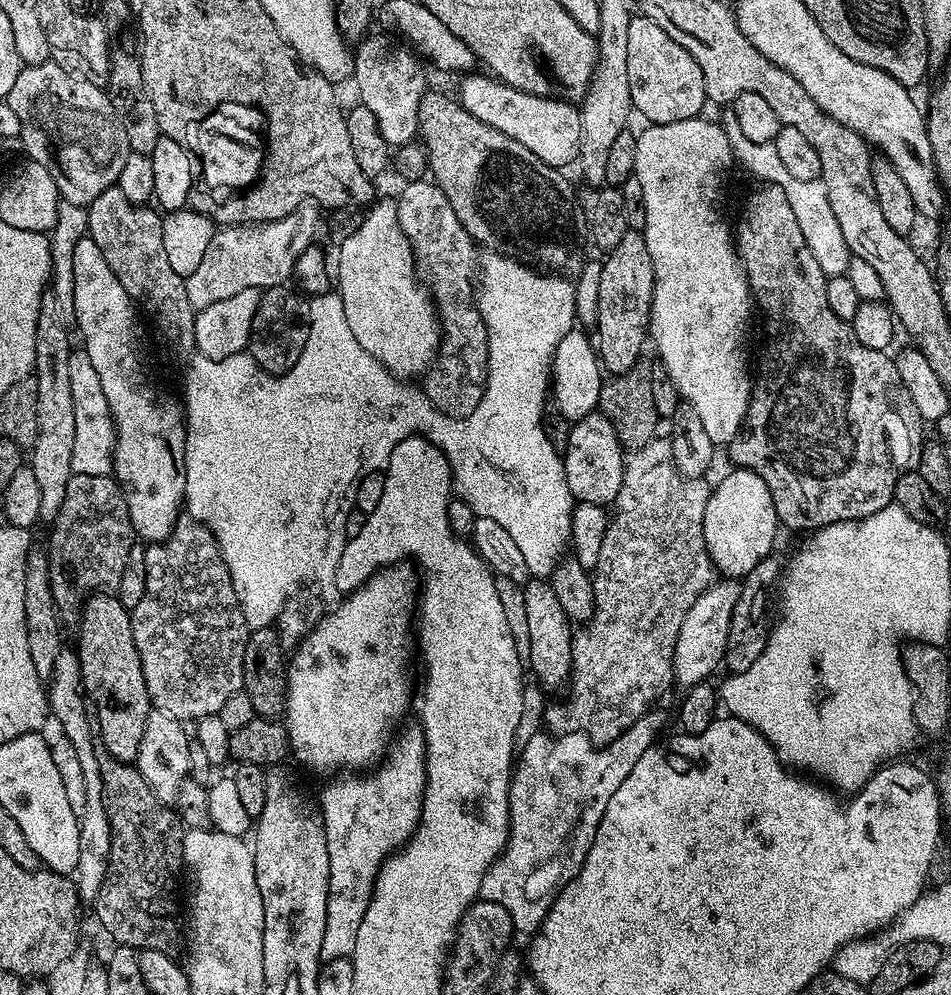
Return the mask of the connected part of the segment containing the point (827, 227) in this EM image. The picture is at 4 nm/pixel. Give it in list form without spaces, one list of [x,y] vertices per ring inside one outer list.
[[[731,110],[724,112],[722,127],[724,133],[729,138],[733,157],[739,163],[741,160],[754,175],[761,179],[760,181],[777,184],[782,190],[782,194],[786,194],[786,202],[790,202],[790,210],[794,210],[794,218],[798,218],[798,226],[802,229],[802,236],[806,238],[806,246],[810,246],[810,254],[814,254],[814,259],[818,262],[818,266],[822,266],[824,275],[827,277],[845,275],[848,271],[848,257],[850,253],[846,246],[846,238],[842,238],[842,226],[838,226],[838,218],[834,218],[834,210],[830,210],[830,198],[826,194],[824,183],[820,179],[802,182],[802,178],[792,177],[786,171],[786,165],[782,163],[782,158],[778,158],[778,150],[775,143],[763,144],[762,142],[750,142],[750,138],[746,138],[746,134],[742,134],[742,129],[738,126],[738,118],[734,118]]]

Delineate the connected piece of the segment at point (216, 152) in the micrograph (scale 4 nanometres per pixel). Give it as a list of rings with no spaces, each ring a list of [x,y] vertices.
[[[221,104],[206,118],[202,118],[194,128],[200,141],[194,147],[198,168],[204,171],[204,180],[212,188],[236,188],[244,190],[260,179],[266,159],[266,141],[262,135],[262,113],[259,108],[247,104]]]

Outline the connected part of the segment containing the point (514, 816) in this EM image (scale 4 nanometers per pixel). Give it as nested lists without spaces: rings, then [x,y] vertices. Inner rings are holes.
[[[653,706],[646,714],[642,714],[642,718],[638,718],[638,722],[634,722],[634,726],[630,726],[618,738],[603,746],[597,746],[582,732],[549,734],[544,730],[536,732],[530,742],[519,745],[508,791],[508,841],[498,859],[488,868],[479,895],[481,900],[498,902],[498,906],[502,906],[510,914],[512,927],[517,933],[539,932],[561,888],[584,864],[588,848],[602,822],[606,802],[610,802],[614,790],[618,790],[618,786],[626,782],[626,777],[630,770],[634,770],[638,758],[642,758],[642,754],[646,754],[646,750],[657,743],[659,736],[656,735],[663,728],[664,712],[660,706]]]

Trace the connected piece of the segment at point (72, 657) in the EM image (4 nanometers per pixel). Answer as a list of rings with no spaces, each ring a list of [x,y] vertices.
[[[65,646],[60,649],[58,659],[54,662],[52,675],[46,684],[46,699],[51,715],[64,727],[61,728],[62,734],[70,742],[70,746],[74,746],[82,766],[82,775],[86,785],[86,806],[78,818],[80,822],[78,866],[74,873],[74,883],[81,901],[95,902],[101,886],[104,885],[108,869],[108,855],[112,845],[112,823],[108,820],[108,805],[104,794],[104,779],[100,773],[98,744],[94,739],[94,724],[90,719],[89,705],[86,703],[84,679],[80,673],[80,658],[73,649],[71,652],[70,648]]]

